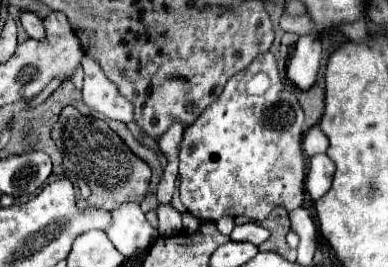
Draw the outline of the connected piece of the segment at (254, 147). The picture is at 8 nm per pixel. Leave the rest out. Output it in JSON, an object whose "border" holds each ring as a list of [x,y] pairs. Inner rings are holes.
{"border":[[[266,52],[256,56],[246,70],[238,72],[234,78],[228,80],[218,102],[204,110],[202,118],[198,118],[194,126],[184,130],[184,140],[180,146],[178,190],[186,210],[200,220],[220,220],[222,216],[248,216],[254,222],[262,222],[268,218],[274,206],[286,206],[286,210],[294,210],[294,206],[298,208],[304,198],[302,186],[306,176],[306,160],[302,154],[302,122],[304,112],[296,96],[284,88],[278,76],[274,54]],[[260,72],[270,78],[270,86],[262,94],[250,94],[248,82]]]}

